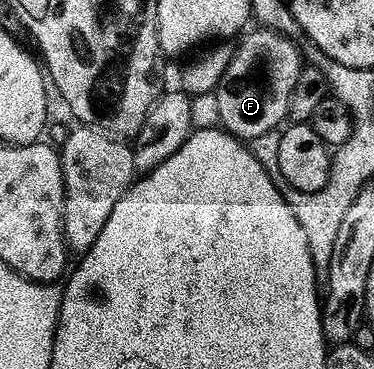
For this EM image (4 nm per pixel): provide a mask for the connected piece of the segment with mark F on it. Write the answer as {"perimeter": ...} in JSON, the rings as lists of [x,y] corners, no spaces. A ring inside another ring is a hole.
{"perimeter":[[[249,29],[239,39],[241,42],[235,44],[229,66],[214,91],[216,114],[220,117],[219,125],[241,140],[251,140],[273,133],[288,118],[290,100],[294,96],[294,88],[298,84],[302,69],[302,50],[293,39],[275,30],[255,29]]]}

